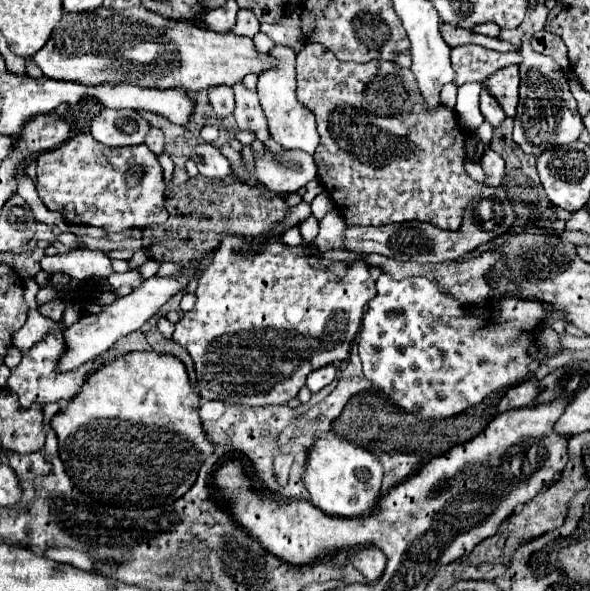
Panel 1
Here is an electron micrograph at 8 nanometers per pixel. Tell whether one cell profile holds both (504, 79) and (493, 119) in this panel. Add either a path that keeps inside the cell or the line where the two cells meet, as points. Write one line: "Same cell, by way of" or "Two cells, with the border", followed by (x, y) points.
Two cells, with the border (485, 83), (487, 88), (489, 88), (489, 92), (493, 93), (497, 102), (505, 111), (506, 117)

